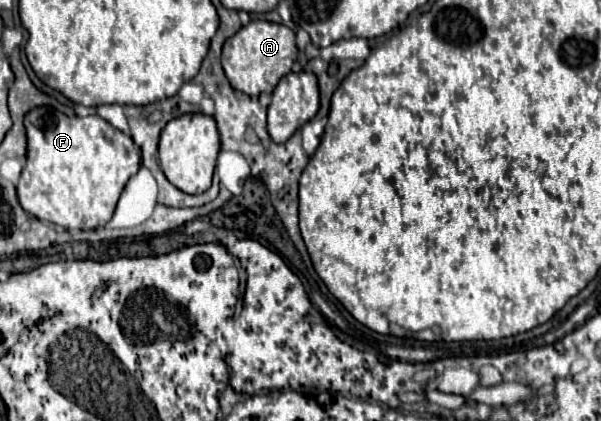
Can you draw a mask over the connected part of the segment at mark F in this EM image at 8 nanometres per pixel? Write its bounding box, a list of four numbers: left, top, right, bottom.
[18,107,140,231]

